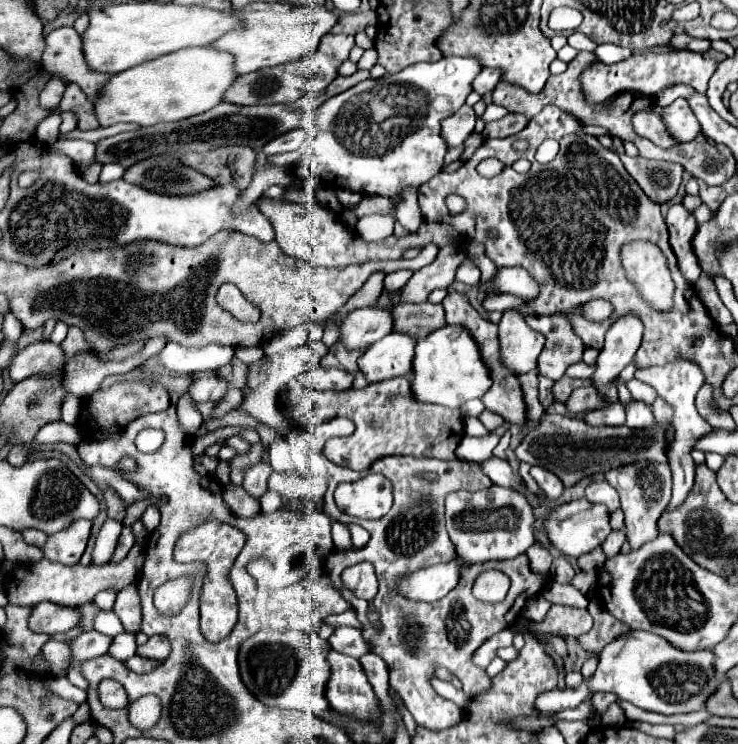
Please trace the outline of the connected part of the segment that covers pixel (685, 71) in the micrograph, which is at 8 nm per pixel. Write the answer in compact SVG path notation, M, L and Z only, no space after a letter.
M647 51L639 55L631 55L625 61L619 61L615 65L605 65L605 63L595 63L591 69L587 69L581 75L581 85L585 91L585 97L589 103L601 103L609 99L615 93L623 91L641 91L647 95L655 95L663 89L669 89L671 85L691 85L697 93L707 91L707 83L711 75L715 73L717 63L709 59L707 55L693 53L693 51L679 51L679 53L659 53L659 51Z

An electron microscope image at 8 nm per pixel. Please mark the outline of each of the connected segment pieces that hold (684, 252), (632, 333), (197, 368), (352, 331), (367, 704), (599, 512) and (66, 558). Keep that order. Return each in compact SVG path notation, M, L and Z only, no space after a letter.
M673 203L665 217L667 231L669 231L669 245L677 257L677 265L681 265L683 277L689 281L689 285L695 287L701 269L697 267L697 259L693 255L691 239L697 229L697 221L691 211L687 211L681 203Z
M625 313L613 321L605 333L605 347L597 357L593 385L613 383L613 379L633 361L643 339L643 321L635 313Z
M167 343L159 353L159 363L175 373L203 373L203 371L219 371L231 363L235 357L233 347L225 345L205 345L199 349L189 349L179 343Z
M357 309L341 321L341 339L349 349L369 347L393 331L393 313L385 309Z
M329 651L331 679L327 683L327 699L333 709L371 723L379 721L379 699L367 681L361 663L355 657Z
M577 499L577 501L565 503L557 509L553 509L549 513L549 517L545 519L545 527L547 527L549 539L553 541L553 545L561 553L571 555L571 557L579 557L579 555L585 555L585 553L593 551L611 533L609 511L605 509L605 505L597 505L597 503L591 503L587 499Z
M81 519L81 521L75 521L73 525L69 525L67 529L63 529L61 533L49 535L47 543L43 545L43 555L49 561L57 561L63 565L79 563L79 559L87 547L89 535L91 535L91 525L93 525L93 521Z

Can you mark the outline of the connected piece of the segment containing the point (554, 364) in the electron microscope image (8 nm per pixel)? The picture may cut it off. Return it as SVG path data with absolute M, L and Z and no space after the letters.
M563 315L527 317L529 327L547 337L547 345L539 355L539 371L549 379L561 379L565 369L577 363L583 355L583 341L573 333L569 321Z

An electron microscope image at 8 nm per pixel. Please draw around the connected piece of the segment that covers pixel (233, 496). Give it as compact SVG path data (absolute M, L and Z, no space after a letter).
M233 483L223 487L223 499L229 505L231 513L235 513L237 517L253 517L261 511L259 501L249 493L245 493L243 487L237 487Z

